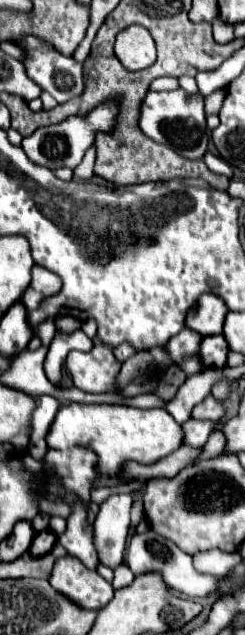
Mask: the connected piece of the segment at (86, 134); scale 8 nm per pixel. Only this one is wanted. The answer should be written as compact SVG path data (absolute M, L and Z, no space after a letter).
M113 101L109 103L103 103L99 105L97 109L93 109L87 117L69 117L65 119L63 123L59 125L49 125L49 127L41 127L37 129L33 135L25 137L21 147L25 149L27 157L37 163L37 165L43 165L51 171L59 169L59 167L69 167L69 169L75 169L81 159L83 159L83 153L93 145L95 141L95 133L97 131L109 131L115 127L115 117L117 117L117 105Z

